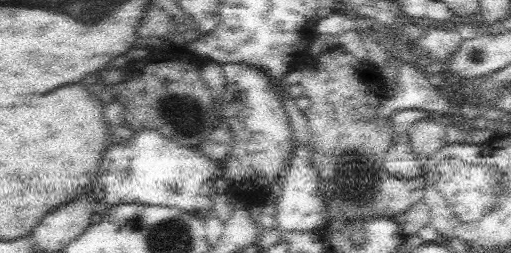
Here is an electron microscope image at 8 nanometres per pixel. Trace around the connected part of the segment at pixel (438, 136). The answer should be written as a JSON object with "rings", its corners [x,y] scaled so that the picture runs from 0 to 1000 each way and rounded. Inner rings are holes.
{"rings":[[[824,470],[824,478],[808,486],[796,518],[800,518],[804,589],[816,621],[840,628],[843,613],[851,613],[855,597],[875,581],[875,502],[855,478]]]}

